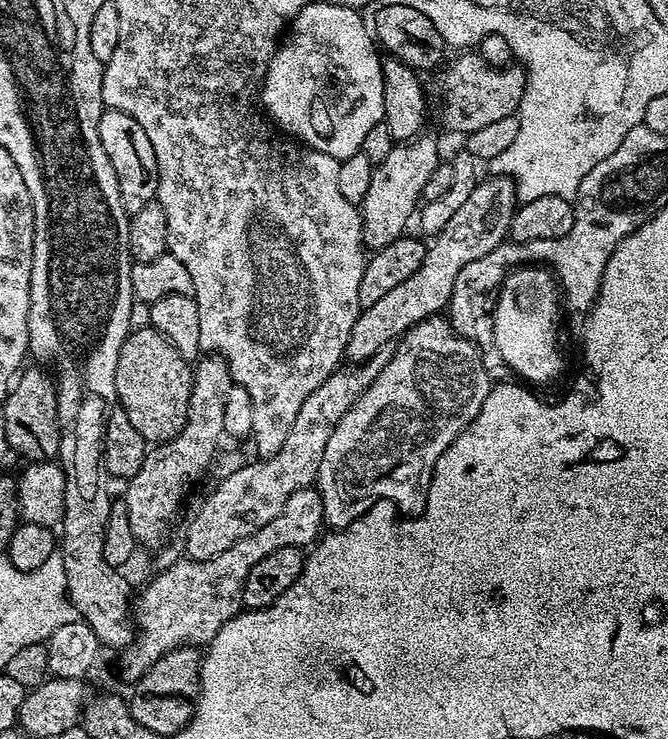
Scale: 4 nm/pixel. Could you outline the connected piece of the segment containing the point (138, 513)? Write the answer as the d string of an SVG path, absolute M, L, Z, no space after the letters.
M204 354L195 361L190 386L190 406L186 414L186 426L175 438L157 444L146 454L142 470L127 481L122 499L130 514L130 530L134 530L137 545L156 548L168 536L172 519L180 512L180 503L188 487L207 470L220 448L220 439L225 439L226 400L232 387L232 375L228 363L219 354Z

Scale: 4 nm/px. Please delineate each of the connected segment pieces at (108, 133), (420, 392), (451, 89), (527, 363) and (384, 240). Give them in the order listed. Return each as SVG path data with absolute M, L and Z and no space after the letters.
M110 108L98 122L98 138L102 138L102 150L106 150L110 166L114 166L125 212L129 217L138 214L142 206L156 199L158 190L158 162L154 158L154 146L150 146L150 138L146 138L146 130L142 130L142 126L138 126L138 122L130 118L130 114L122 114Z
M440 314L418 322L409 332L400 337L396 344L396 353L390 358L390 362L386 362L386 366L380 371L378 378L374 378L374 382L370 382L370 386L357 398L354 406L350 406L350 410L346 410L346 414L342 414L338 426L334 426L334 434L330 434L330 442L326 442L326 451L322 454L322 462L318 466L314 485L320 491L324 507L324 523L329 529L339 530L350 526L350 522L362 518L362 514L366 514L366 510L370 510L370 506L374 506L380 500L388 500L401 509L412 507L416 508L415 510L423 509L424 505L428 503L428 487L432 481L434 466L438 462L438 458L442 458L442 454L448 449L450 442L454 442L454 438L458 438L458 434L462 434L462 430L466 430L466 426L470 426L470 422L480 413L482 402L486 402L486 394L490 387L488 372L484 369L484 360L480 357L479 350L464 336L466 335L456 331L449 321Z
M475 51L458 57L450 64L443 69L444 81L440 84L444 91L444 105L440 108L440 116L450 131L467 134L482 130L482 126L490 126L490 122L499 122L501 118L517 115L524 100L523 67L495 68Z
M527 265L513 269L500 284L492 314L492 340L503 362L527 383L548 384L564 370L564 356L558 351L560 291L551 271Z
M421 134L414 140L397 143L390 150L390 155L373 167L370 190L366 190L366 198L359 205L365 249L375 250L390 246L390 242L409 231L408 223L411 220L413 223L417 215L426 182L442 163L440 144L428 135Z

